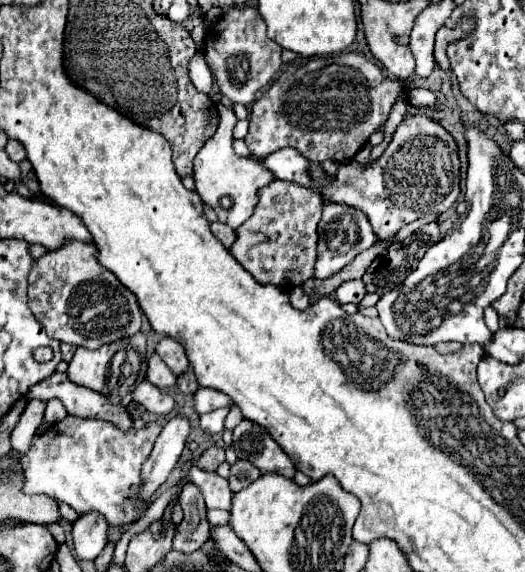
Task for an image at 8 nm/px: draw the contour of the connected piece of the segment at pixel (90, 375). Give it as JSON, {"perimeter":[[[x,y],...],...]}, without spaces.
{"perimeter":[[[141,332],[131,338],[131,346],[119,346],[117,352],[113,352],[111,346],[101,346],[99,350],[77,348],[73,360],[69,362],[67,374],[75,384],[107,396],[115,406],[129,406],[133,400],[131,390],[135,390],[135,386],[145,380],[147,362],[141,358],[141,348],[145,350],[145,340]]]}

